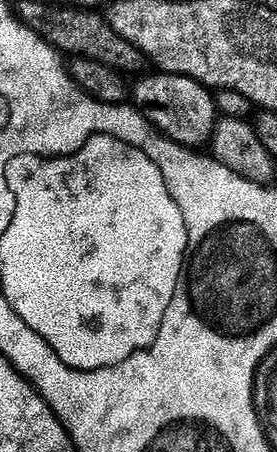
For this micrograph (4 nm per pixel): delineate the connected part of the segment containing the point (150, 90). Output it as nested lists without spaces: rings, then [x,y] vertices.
[[[144,74],[134,84],[135,107],[143,112],[148,123],[158,132],[163,132],[175,144],[186,148],[199,149],[199,144],[207,145],[216,133],[218,109],[215,95],[204,85],[188,76],[173,76],[171,74]]]

